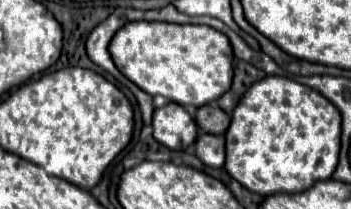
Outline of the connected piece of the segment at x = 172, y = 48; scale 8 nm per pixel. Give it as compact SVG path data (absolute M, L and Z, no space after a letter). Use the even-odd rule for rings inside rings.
M130 22L112 38L110 56L116 68L150 96L164 96L182 106L204 106L220 98L232 84L232 48L230 40L210 28L194 24L168 22Z

